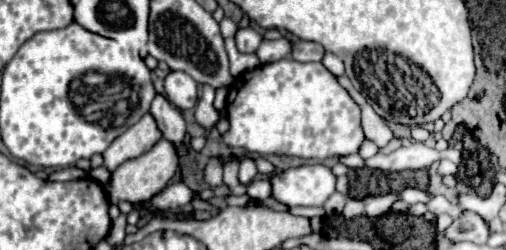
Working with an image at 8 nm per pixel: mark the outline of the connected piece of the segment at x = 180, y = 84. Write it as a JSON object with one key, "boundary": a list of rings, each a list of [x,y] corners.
{"boundary":[[[168,72],[164,78],[164,92],[166,98],[180,110],[194,108],[198,100],[198,84],[184,72]]]}

